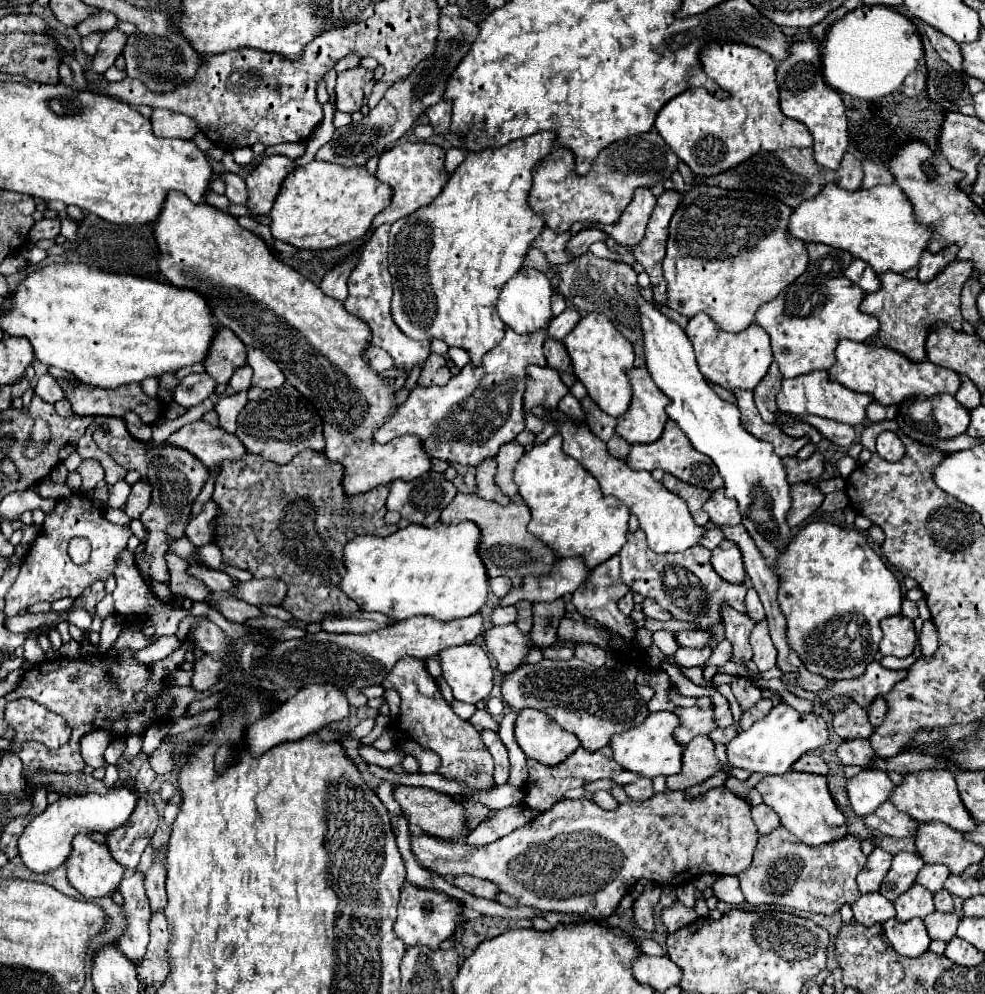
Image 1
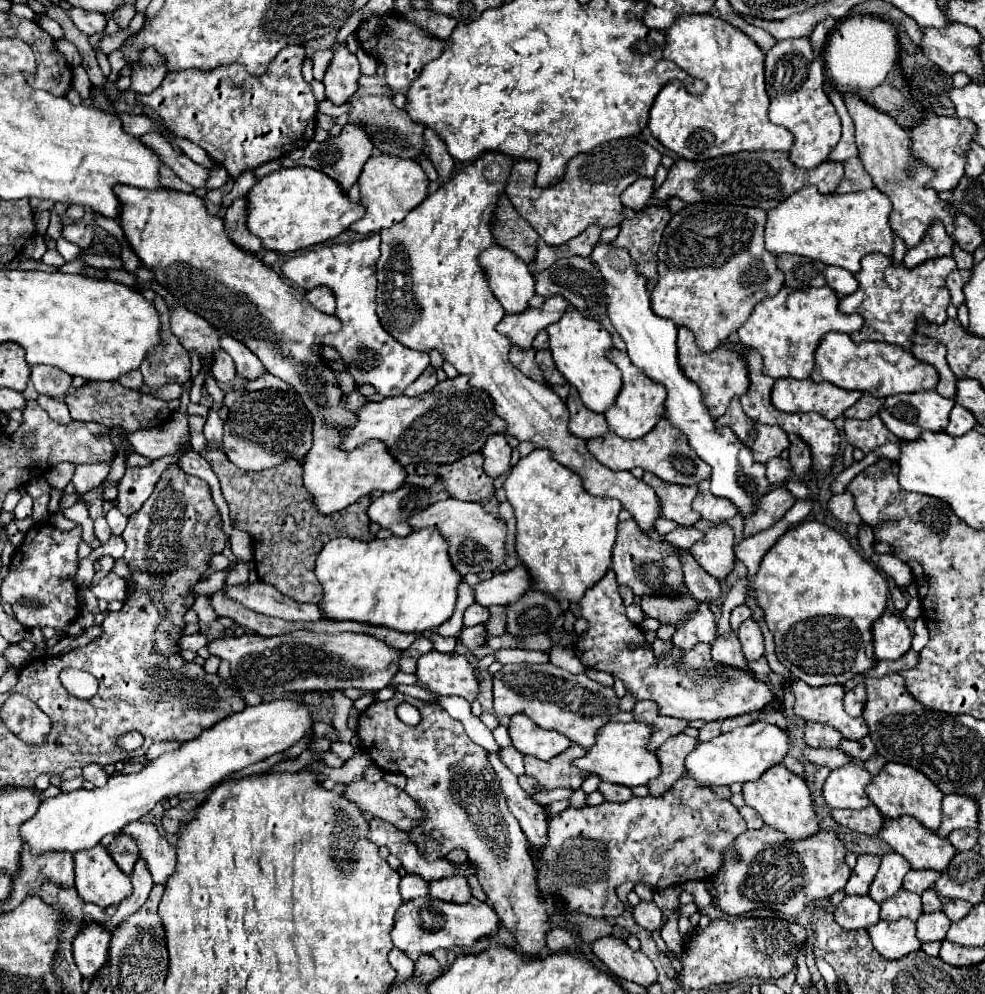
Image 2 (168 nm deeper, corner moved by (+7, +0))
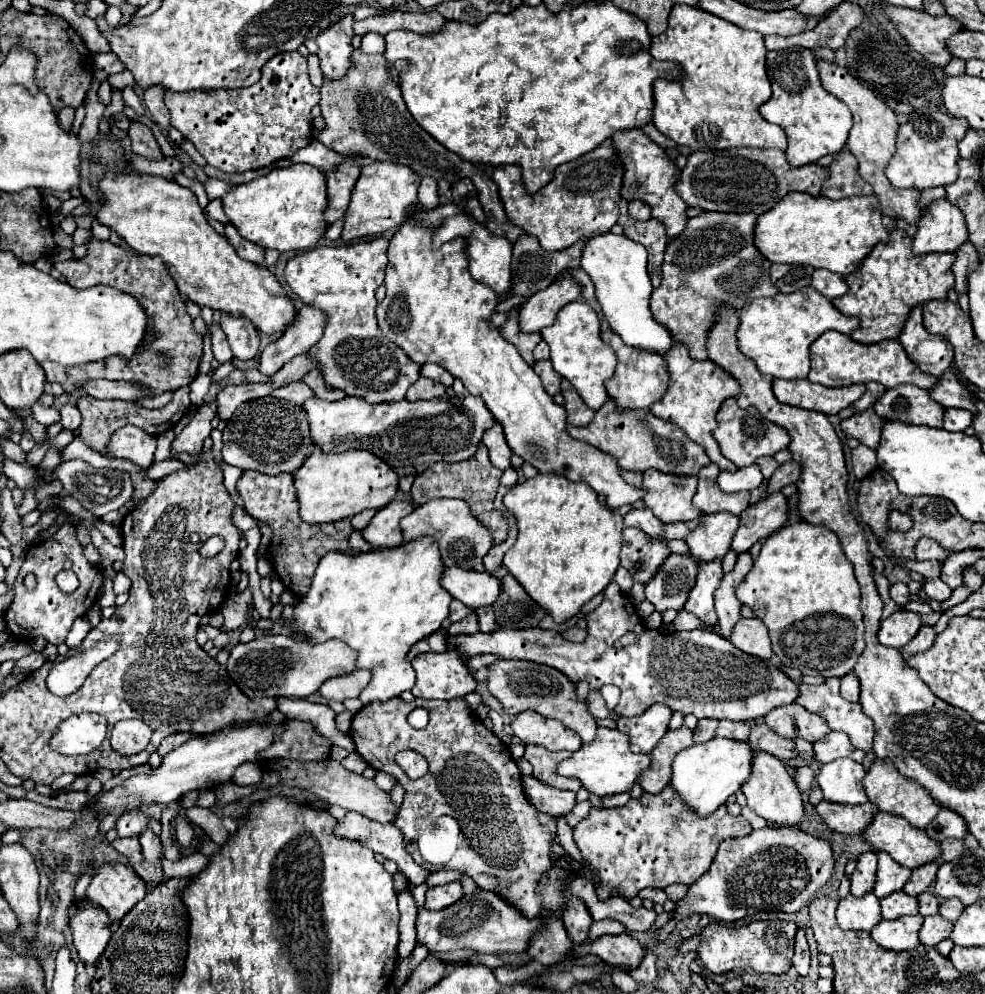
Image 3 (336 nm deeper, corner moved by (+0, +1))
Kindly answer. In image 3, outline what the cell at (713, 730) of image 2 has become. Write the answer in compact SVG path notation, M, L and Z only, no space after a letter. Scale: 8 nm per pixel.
M709 718L699 720L695 730L693 730L693 742L703 744L703 742L711 740L713 736L715 736L715 720L709 720Z

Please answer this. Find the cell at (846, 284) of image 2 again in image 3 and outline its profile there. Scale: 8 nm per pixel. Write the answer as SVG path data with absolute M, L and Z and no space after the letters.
M815 270L813 278L811 278L811 286L829 300L833 300L837 296L843 296L849 290L843 276L833 274L829 270Z

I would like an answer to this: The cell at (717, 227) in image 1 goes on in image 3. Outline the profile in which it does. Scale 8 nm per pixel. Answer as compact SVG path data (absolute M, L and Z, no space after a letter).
M703 212L691 218L681 238L675 238L665 250L661 286L651 294L651 312L675 342L689 348L693 360L707 360L707 332L723 304L741 310L745 302L779 292L769 280L771 262L753 246L755 222L757 214Z

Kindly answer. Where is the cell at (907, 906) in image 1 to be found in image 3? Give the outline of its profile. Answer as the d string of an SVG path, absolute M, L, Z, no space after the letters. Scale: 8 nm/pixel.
M893 892L893 894L885 896L885 898L881 898L879 902L881 902L881 914L883 914L885 920L919 914L917 898L907 896L905 892Z

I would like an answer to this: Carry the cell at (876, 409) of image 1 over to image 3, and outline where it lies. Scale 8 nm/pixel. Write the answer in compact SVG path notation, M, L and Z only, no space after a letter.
M867 382L865 386L867 386L865 394L863 394L855 404L853 404L853 408L855 408L857 412L863 412L863 410L871 408L871 406L877 402L877 398L885 392L885 386L879 384L879 382Z

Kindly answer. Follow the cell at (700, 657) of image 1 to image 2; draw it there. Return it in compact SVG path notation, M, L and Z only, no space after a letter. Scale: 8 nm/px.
M700 603L698 613L688 617L688 621L676 629L672 643L682 651L690 651L696 643L712 643L714 639L716 639L714 615L706 603Z

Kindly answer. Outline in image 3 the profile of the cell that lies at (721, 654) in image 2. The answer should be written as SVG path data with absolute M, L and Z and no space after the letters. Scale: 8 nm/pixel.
M743 552L737 556L735 568L723 576L721 586L717 588L715 594L715 610L719 614L719 634L729 638L733 626L739 622L741 618L741 602L735 596L735 588L737 584L745 578L745 574L751 570L753 558L751 552Z

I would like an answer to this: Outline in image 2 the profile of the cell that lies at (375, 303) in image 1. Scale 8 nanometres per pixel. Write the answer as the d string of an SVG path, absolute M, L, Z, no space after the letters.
M374 233L366 239L344 243L344 245L324 245L320 249L306 251L302 255L290 257L282 263L282 273L304 287L304 263L308 263L308 285L310 287L330 287L336 297L336 315L342 321L338 333L330 333L322 339L324 345L338 349L348 373L356 379L356 385L374 385L380 395L394 397L428 367L428 353L420 353L398 343L382 325L376 315L376 261L380 257L380 235Z

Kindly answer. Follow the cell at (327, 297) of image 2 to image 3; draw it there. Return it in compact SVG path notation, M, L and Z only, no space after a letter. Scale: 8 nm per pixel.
M301 306L295 322L285 328L279 340L267 344L259 356L259 372L273 376L293 356L305 354L323 334L325 316L313 306Z

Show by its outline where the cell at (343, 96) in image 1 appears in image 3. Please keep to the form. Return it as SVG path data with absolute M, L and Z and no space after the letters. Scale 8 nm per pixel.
M347 14L345 18L341 18L341 22L335 22L333 26L325 28L319 32L319 36L315 38L317 46L319 46L319 62L321 62L321 72L325 78L335 80L347 74L349 66L351 66L351 52L353 52L353 16Z

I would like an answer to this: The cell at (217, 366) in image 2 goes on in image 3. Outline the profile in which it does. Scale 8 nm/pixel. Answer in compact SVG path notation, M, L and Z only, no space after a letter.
M213 322L213 324L209 326L209 332L211 332L211 346L213 346L215 358L217 358L221 364L231 362L231 360L233 360L233 354L231 354L231 348L229 348L229 344L227 344L227 338L225 338L221 326L219 326L217 322Z

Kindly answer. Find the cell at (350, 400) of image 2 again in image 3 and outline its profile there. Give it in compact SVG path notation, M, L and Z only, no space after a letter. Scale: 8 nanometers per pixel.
M293 382L293 384L289 384L289 386L281 386L281 388L275 388L273 392L271 392L271 396L273 398L281 398L281 400L287 400L287 402L293 402L293 404L303 404L303 400L307 400L307 398L311 398L313 396L313 392L311 392L311 388L307 386L307 384L303 384L303 382Z

